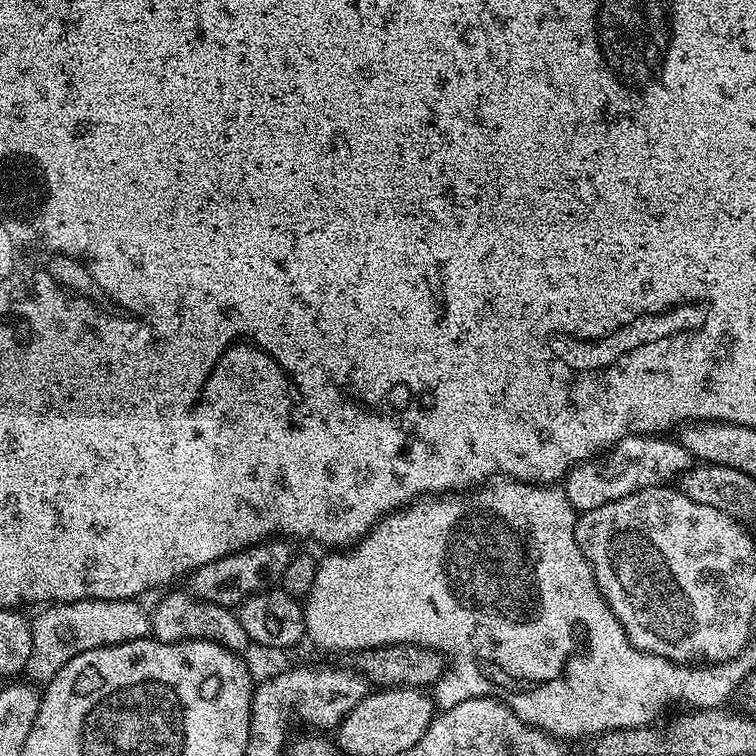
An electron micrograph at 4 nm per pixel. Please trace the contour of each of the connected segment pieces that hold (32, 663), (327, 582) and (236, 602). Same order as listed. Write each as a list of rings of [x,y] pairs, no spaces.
[[[79,600],[65,604],[47,605],[31,621],[30,658],[26,662],[23,675],[33,685],[44,686],[78,654],[86,650],[114,646],[122,642],[143,640],[152,631],[149,609],[135,600]]]
[[[488,482],[488,483],[485,483],[485,484],[484,484],[484,485],[483,485],[483,486],[480,486],[480,487],[477,487],[477,488],[476,488],[476,489],[475,489],[475,490],[465,490],[465,491],[462,491],[462,492],[453,492],[453,493],[451,493],[451,494],[436,494],[436,495],[433,495],[433,496],[432,496],[432,497],[431,497],[431,498],[421,498],[421,499],[419,499],[419,500],[417,500],[417,501],[415,501],[415,502],[413,502],[413,503],[411,503],[411,504],[409,504],[409,505],[407,505],[407,506],[405,506],[405,507],[402,507],[402,508],[400,508],[400,509],[398,509],[398,510],[397,510],[397,511],[396,511],[396,512],[391,512],[391,514],[390,514],[390,515],[389,515],[389,516],[383,516],[383,517],[382,517],[382,519],[381,519],[381,520],[379,520],[379,522],[378,522],[378,523],[377,523],[377,524],[376,524],[376,525],[374,525],[374,526],[373,526],[373,528],[371,528],[371,530],[370,530],[370,531],[368,531],[368,535],[367,535],[367,536],[362,536],[362,537],[360,537],[360,542],[359,542],[359,543],[358,543],[358,544],[353,544],[353,545],[351,545],[351,546],[349,546],[349,547],[347,547],[347,548],[345,548],[345,549],[343,549],[343,550],[332,550],[332,551],[329,551],[329,552],[328,552],[328,553],[327,553],[327,555],[328,555],[328,557],[326,557],[326,558],[325,558],[325,560],[323,560],[323,559],[321,559],[321,560],[320,560],[320,561],[319,561],[319,563],[317,563],[317,566],[316,566],[316,573],[315,573],[315,574],[314,574],[314,586],[310,586],[310,590],[309,590],[309,591],[308,591],[308,595],[307,595],[307,597],[306,597],[306,599],[305,599],[305,600],[304,600],[304,601],[303,601],[303,604],[302,604],[302,607],[303,607],[303,610],[304,610],[304,630],[305,630],[305,633],[306,633],[306,636],[307,636],[307,639],[308,639],[308,640],[309,640],[309,641],[310,641],[310,640],[311,640],[311,639],[312,639],[312,640],[313,640],[313,642],[314,642],[314,643],[316,643],[316,644],[317,644],[317,646],[318,646],[318,647],[320,647],[320,648],[325,648],[325,650],[326,650],[326,651],[328,651],[328,652],[341,652],[341,654],[347,654],[347,653],[349,653],[349,652],[360,652],[360,651],[362,651],[362,649],[363,649],[363,648],[380,648],[380,647],[382,647],[382,646],[383,646],[383,645],[384,645],[384,644],[422,644],[422,645],[425,645],[425,646],[430,646],[430,647],[431,647],[431,648],[432,648],[432,649],[433,649],[433,651],[435,651],[435,652],[438,652],[438,653],[440,653],[440,655],[441,655],[441,656],[443,656],[443,657],[444,657],[444,659],[445,659],[445,661],[446,661],[446,667],[445,667],[445,670],[444,670],[444,673],[443,673],[443,674],[442,674],[442,678],[441,678],[441,679],[440,679],[440,680],[439,680],[439,682],[437,682],[437,683],[436,683],[436,685],[435,685],[435,686],[434,686],[434,704],[435,704],[435,707],[436,707],[436,708],[437,708],[437,709],[440,709],[440,710],[443,710],[443,709],[446,709],[446,708],[453,708],[453,707],[454,707],[454,706],[458,706],[458,702],[466,702],[466,701],[467,701],[467,700],[469,700],[469,699],[470,699],[470,698],[482,698],[482,697],[483,697],[483,696],[495,696],[495,697],[496,697],[496,699],[498,699],[498,700],[501,700],[501,702],[503,702],[503,704],[504,704],[504,705],[505,705],[505,706],[506,706],[506,707],[507,707],[507,708],[508,708],[508,709],[510,709],[510,710],[511,710],[511,711],[512,711],[512,713],[514,713],[514,714],[515,714],[515,715],[516,715],[516,716],[517,716],[517,718],[519,718],[519,720],[521,720],[521,721],[522,721],[522,722],[526,722],[526,723],[527,723],[527,724],[529,724],[529,725],[530,725],[530,726],[531,726],[531,728],[541,728],[541,730],[542,730],[542,731],[543,731],[543,732],[547,732],[547,733],[548,733],[548,735],[550,735],[550,736],[555,736],[555,737],[557,737],[557,738],[559,738],[559,739],[560,739],[560,740],[561,740],[561,741],[564,741],[564,742],[567,742],[567,740],[580,740],[580,739],[582,739],[582,738],[583,738],[583,736],[588,736],[588,737],[587,737],[587,738],[595,738],[595,737],[597,737],[597,736],[600,736],[600,735],[602,735],[602,734],[603,734],[603,733],[604,733],[604,732],[613,732],[613,731],[614,731],[614,730],[626,730],[626,729],[627,729],[627,728],[642,728],[642,727],[645,727],[645,726],[648,726],[648,725],[651,725],[651,724],[652,724],[652,723],[653,723],[653,721],[655,721],[655,720],[652,720],[652,719],[654,719],[654,718],[655,718],[655,716],[656,716],[656,715],[658,715],[658,714],[659,714],[659,712],[660,712],[660,711],[662,711],[662,710],[663,710],[663,708],[664,708],[664,707],[666,707],[666,706],[667,706],[667,704],[670,704],[670,706],[680,706],[680,692],[684,692],[684,686],[686,686],[686,682],[688,682],[688,678],[694,678],[694,676],[688,676],[688,667],[689,667],[689,665],[686,665],[686,664],[675,664],[675,663],[674,663],[674,661],[672,661],[672,660],[667,660],[667,659],[666,659],[666,658],[662,658],[662,657],[661,657],[661,656],[655,656],[655,655],[654,655],[654,654],[650,654],[650,653],[649,653],[649,652],[642,652],[642,651],[640,651],[640,650],[638,650],[638,649],[637,649],[637,648],[635,648],[635,647],[634,647],[634,646],[633,646],[633,645],[632,645],[632,644],[631,644],[631,642],[630,642],[630,641],[629,641],[629,640],[628,640],[628,635],[626,635],[626,633],[625,633],[625,632],[624,632],[624,631],[623,631],[623,630],[622,630],[622,626],[621,626],[621,625],[620,625],[620,624],[619,624],[619,623],[618,623],[618,622],[617,622],[617,620],[616,620],[616,616],[615,616],[615,614],[614,614],[614,613],[612,613],[612,611],[611,611],[611,610],[610,610],[610,606],[609,606],[609,605],[608,605],[608,604],[607,604],[607,602],[605,602],[605,601],[604,601],[604,596],[603,596],[603,595],[602,595],[602,593],[601,593],[601,592],[600,592],[600,591],[599,591],[599,590],[598,590],[598,586],[597,586],[597,585],[596,585],[596,579],[595,579],[595,578],[594,578],[594,574],[593,574],[593,573],[592,573],[592,570],[591,570],[591,567],[588,567],[588,566],[586,566],[586,565],[585,565],[585,562],[584,562],[584,555],[583,555],[583,554],[582,554],[582,550],[581,550],[581,549],[580,549],[580,547],[579,547],[579,546],[578,546],[578,542],[577,542],[577,541],[576,541],[576,521],[577,521],[577,519],[578,519],[578,514],[577,514],[577,512],[576,512],[576,510],[575,510],[575,509],[573,509],[573,508],[571,508],[571,507],[570,507],[570,506],[569,506],[569,502],[568,502],[568,500],[567,500],[567,499],[566,499],[566,498],[565,498],[565,494],[564,494],[564,489],[563,489],[563,487],[560,487],[560,486],[541,486],[541,485],[538,485],[538,484],[522,484],[522,483],[519,483],[519,482]]]
[[[269,538],[258,544],[251,544],[242,552],[235,552],[226,558],[218,558],[214,562],[206,562],[206,566],[198,566],[187,577],[186,588],[202,602],[217,604],[223,608],[235,609],[249,600],[256,592],[269,592],[277,587],[286,566],[290,566],[294,549],[284,538]]]

